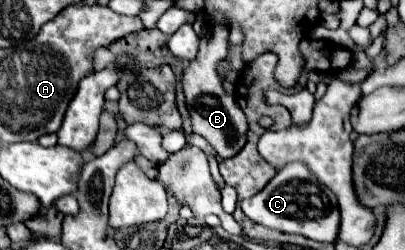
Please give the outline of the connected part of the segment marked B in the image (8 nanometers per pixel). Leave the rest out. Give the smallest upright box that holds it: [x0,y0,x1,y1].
[182,26,246,158]

